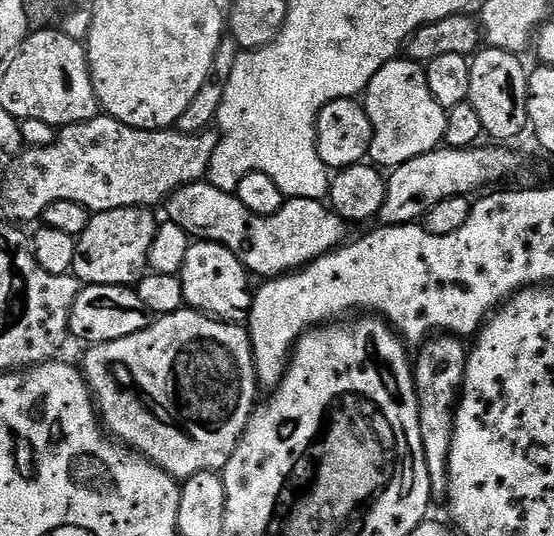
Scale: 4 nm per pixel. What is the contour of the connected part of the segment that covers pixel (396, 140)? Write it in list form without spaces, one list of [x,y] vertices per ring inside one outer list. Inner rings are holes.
[[[395,58],[374,75],[364,93],[366,113],[372,122],[374,137],[369,159],[379,169],[393,170],[420,154],[428,154],[444,141],[447,109],[432,98],[426,69],[409,58]]]

